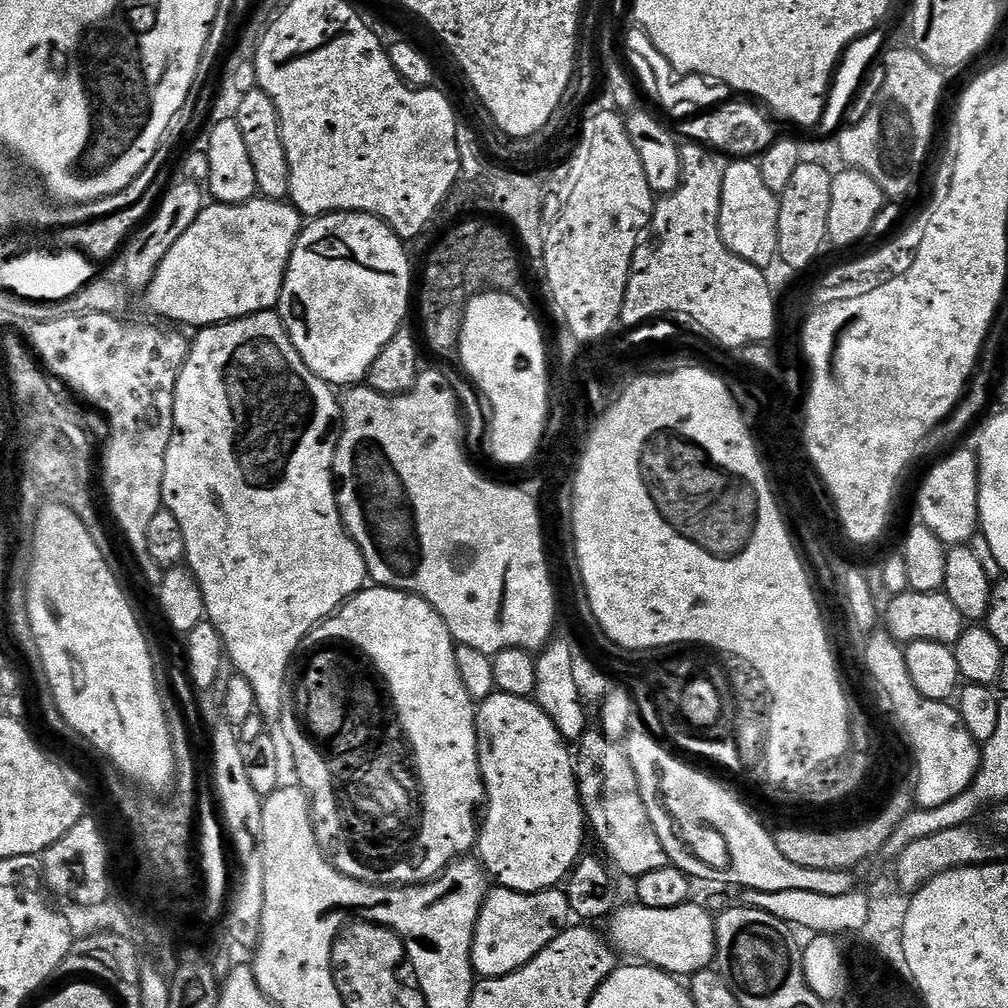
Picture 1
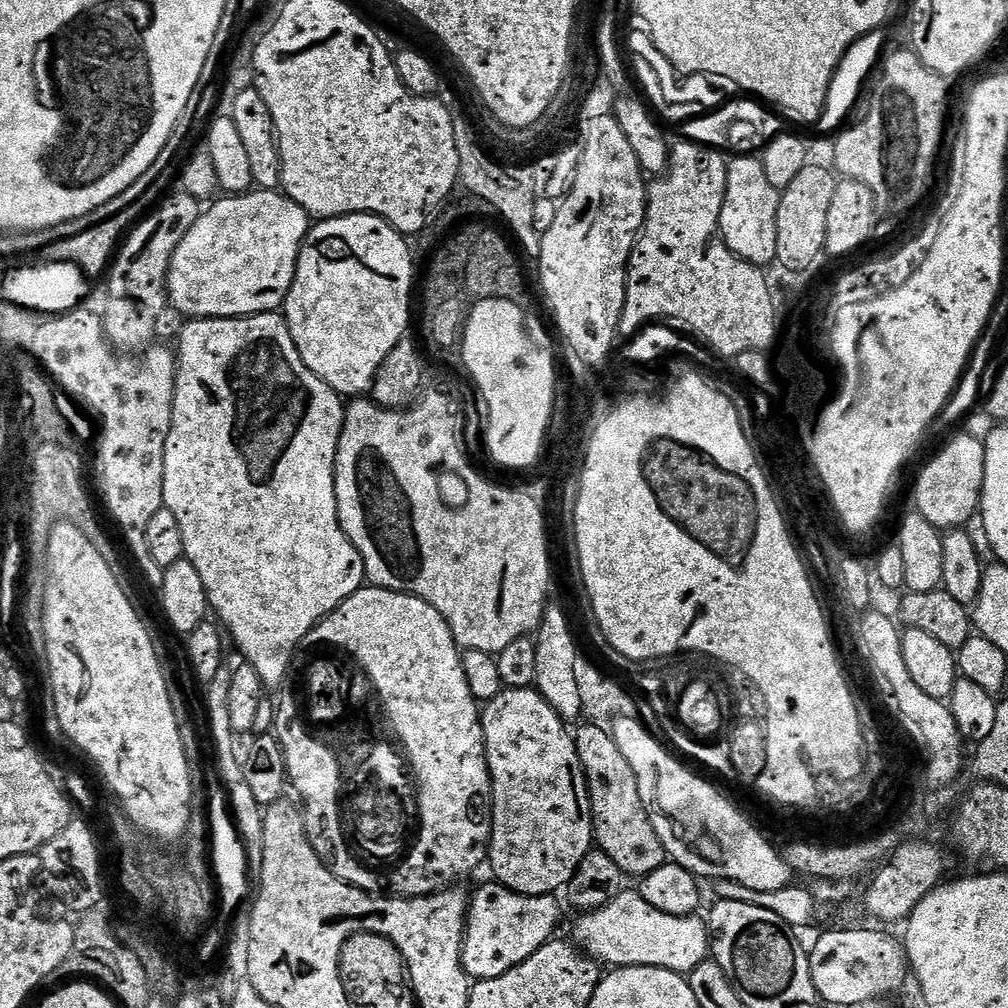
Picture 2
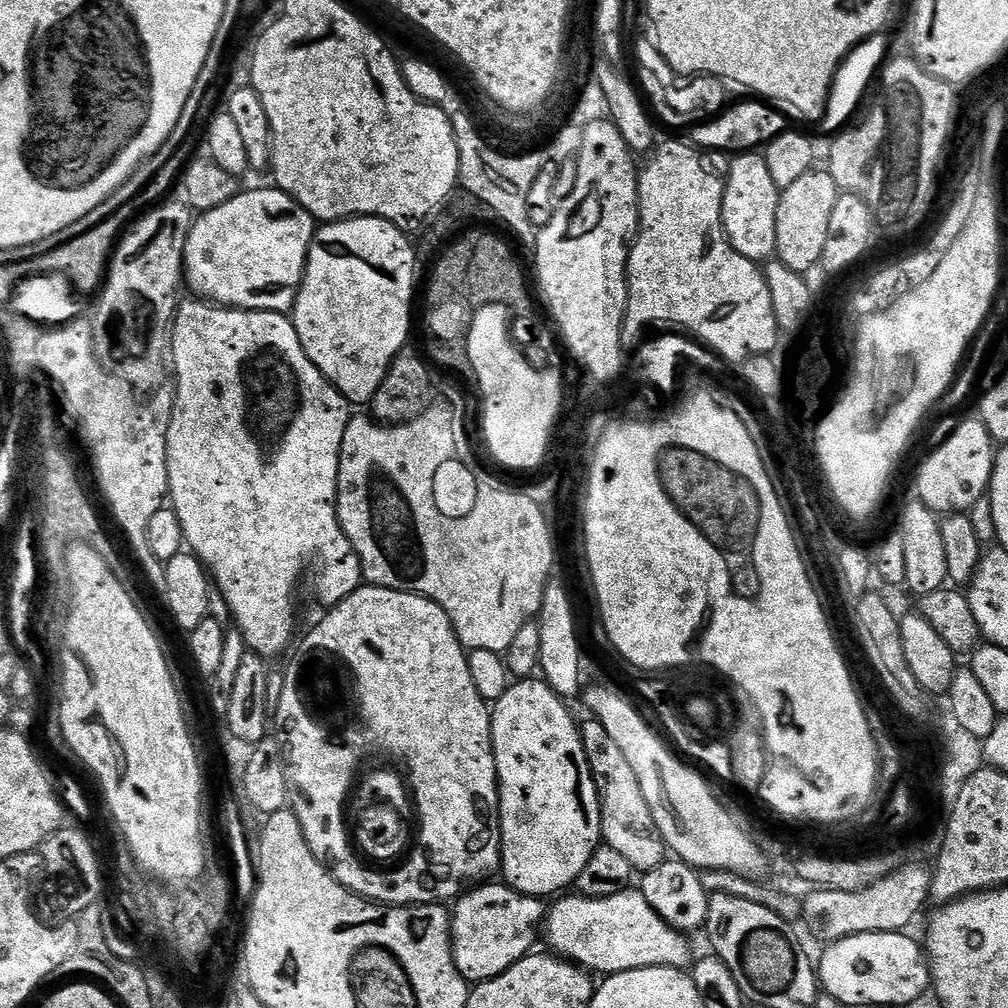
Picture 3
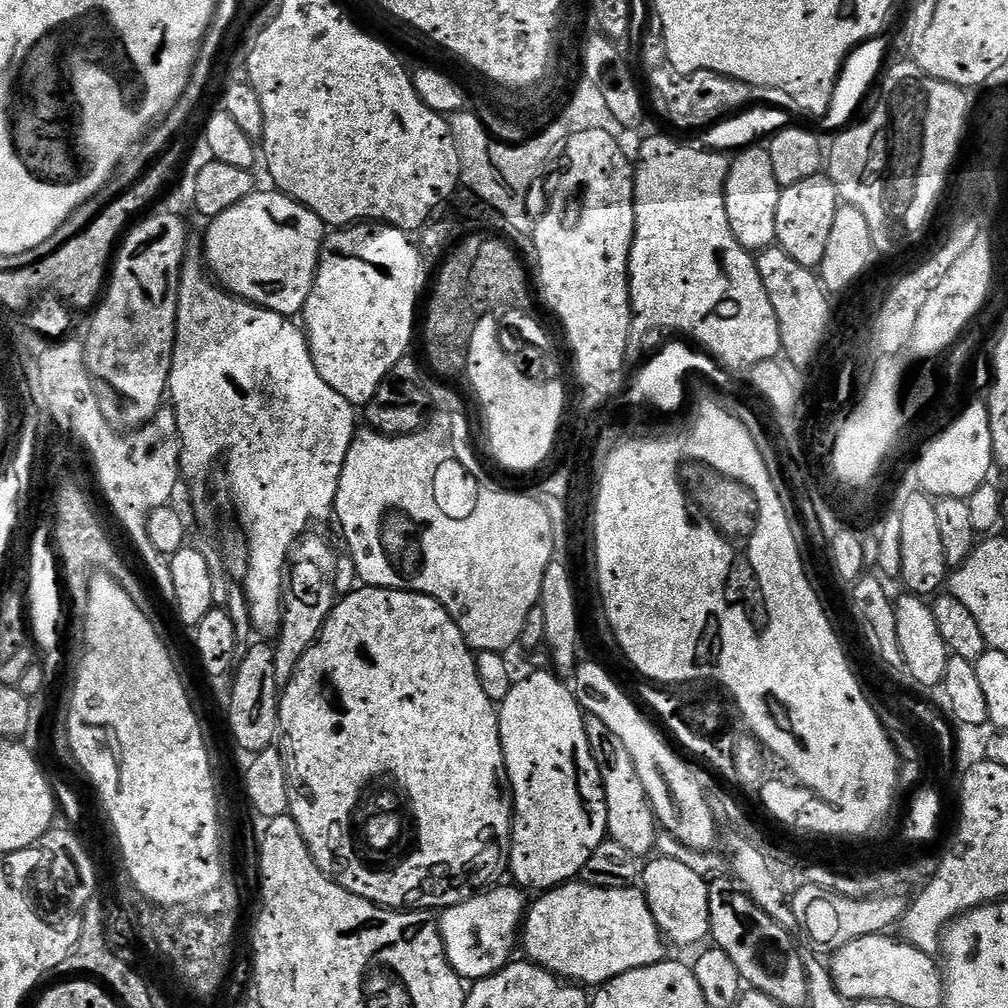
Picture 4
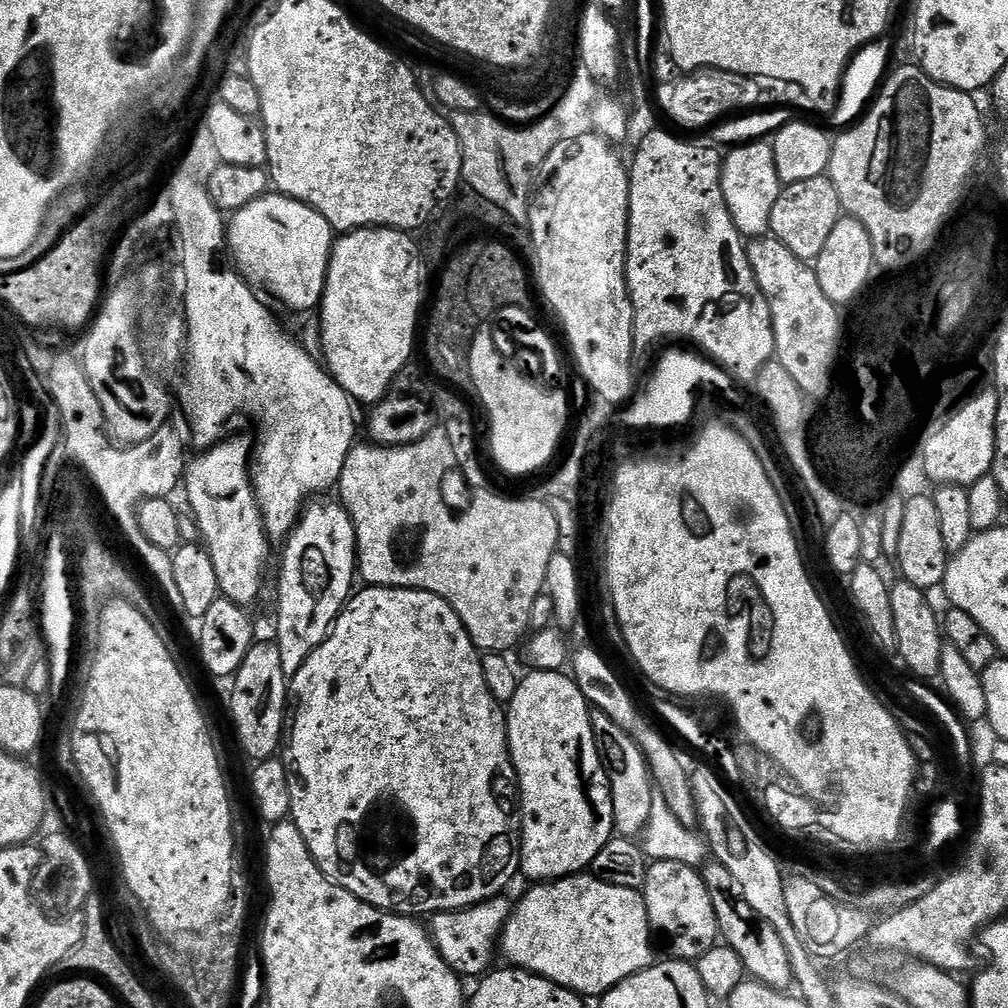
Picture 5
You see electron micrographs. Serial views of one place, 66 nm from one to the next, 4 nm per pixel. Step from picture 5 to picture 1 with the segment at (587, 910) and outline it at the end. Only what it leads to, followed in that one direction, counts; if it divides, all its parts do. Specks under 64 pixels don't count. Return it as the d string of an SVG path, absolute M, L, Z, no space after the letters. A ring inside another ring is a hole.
M639 902L631 903L625 908L624 905L617 907L607 925L607 935L621 953L624 951L632 956L628 958L661 968L677 978L691 978L696 972L713 967L716 958L716 922L713 913L708 913L695 902L673 908L648 908Z

